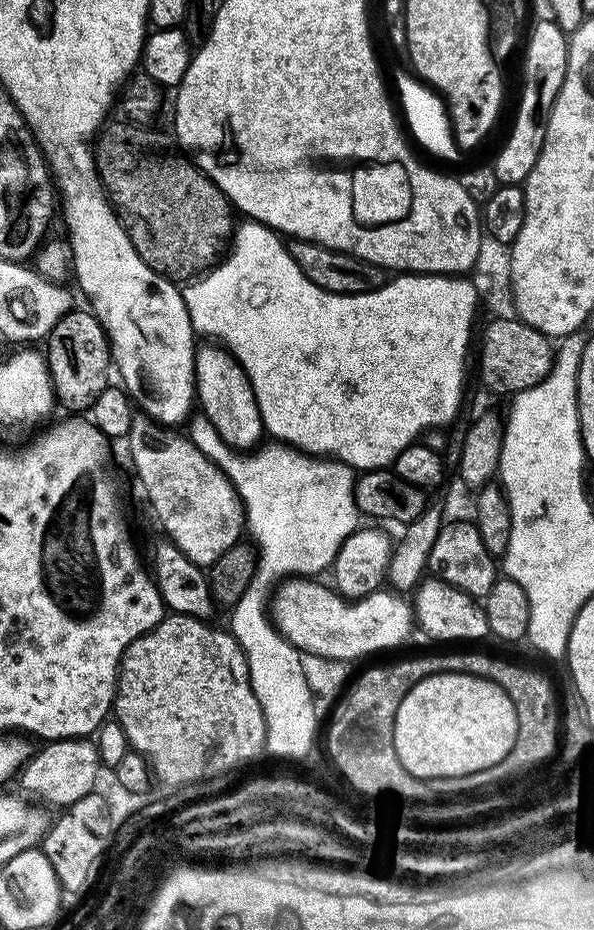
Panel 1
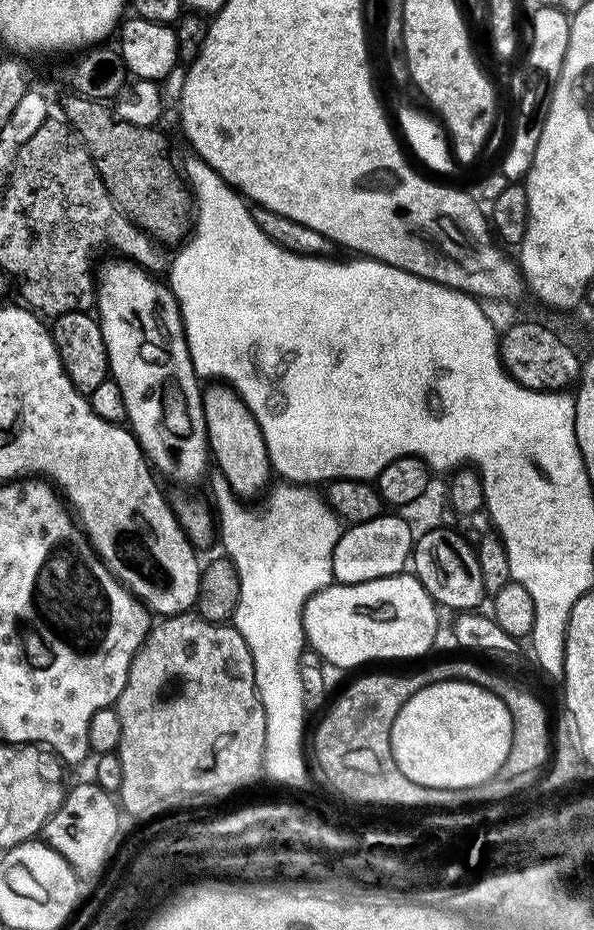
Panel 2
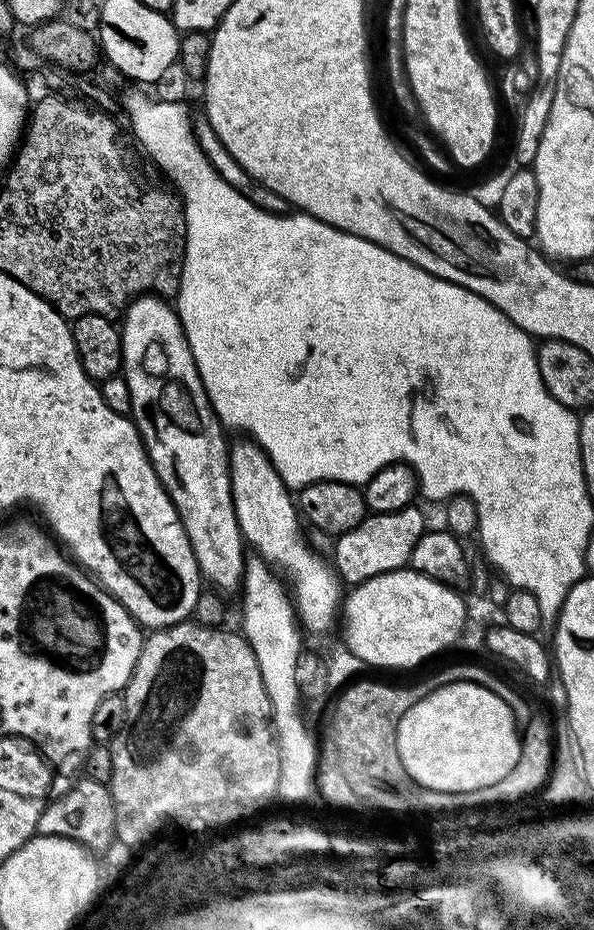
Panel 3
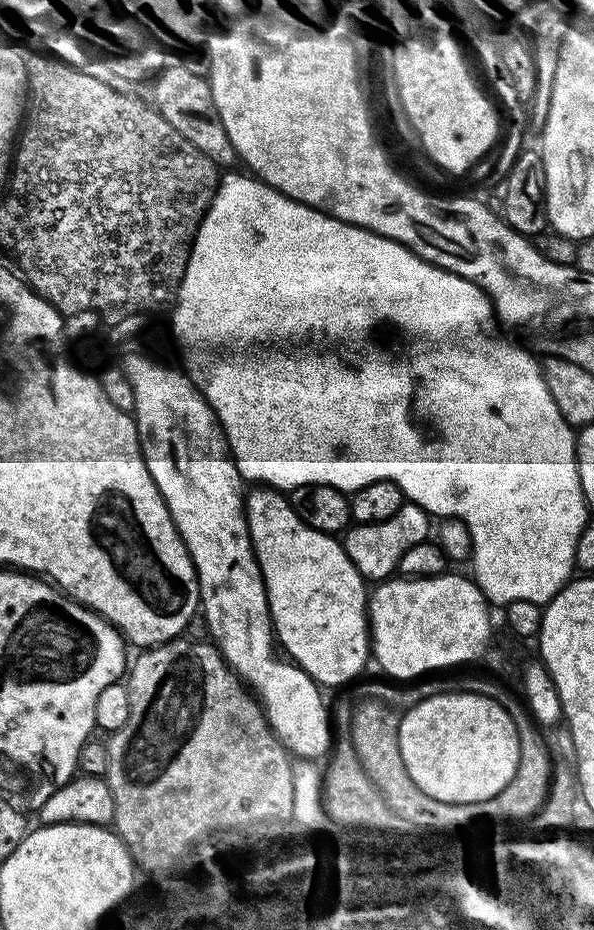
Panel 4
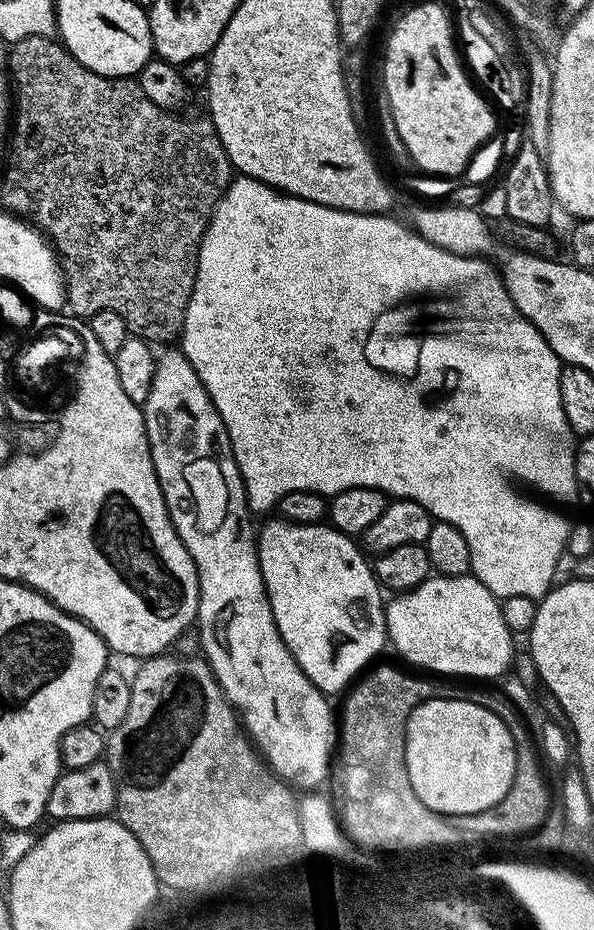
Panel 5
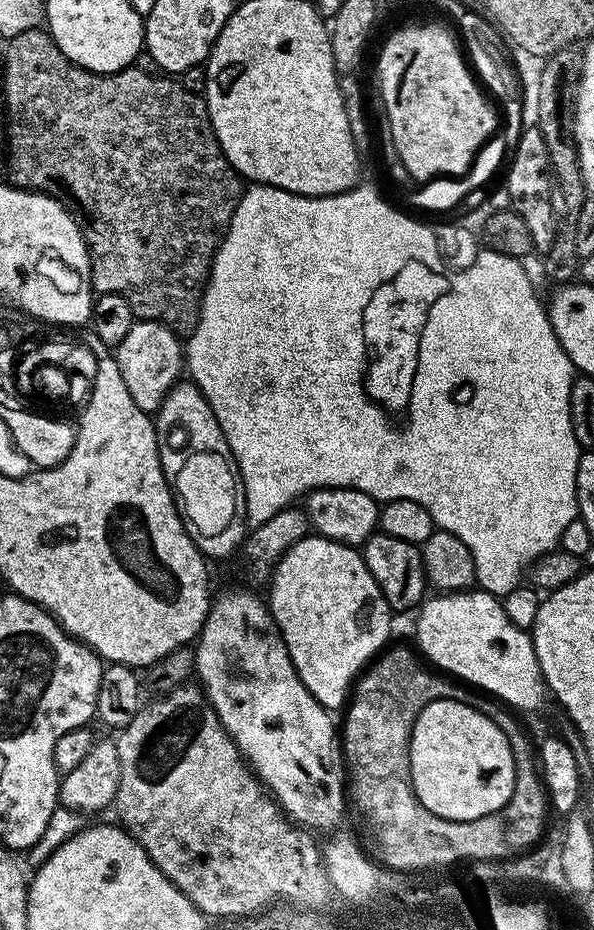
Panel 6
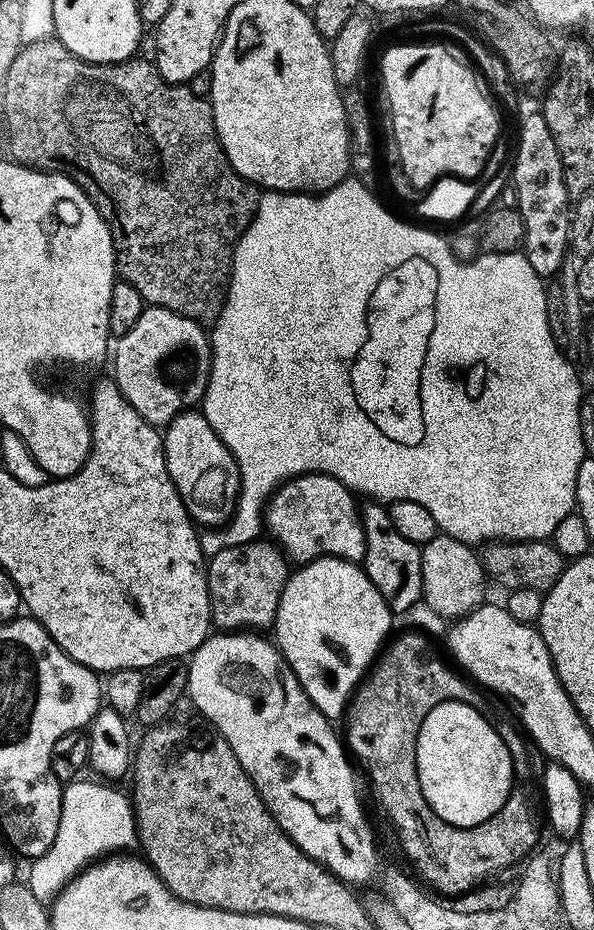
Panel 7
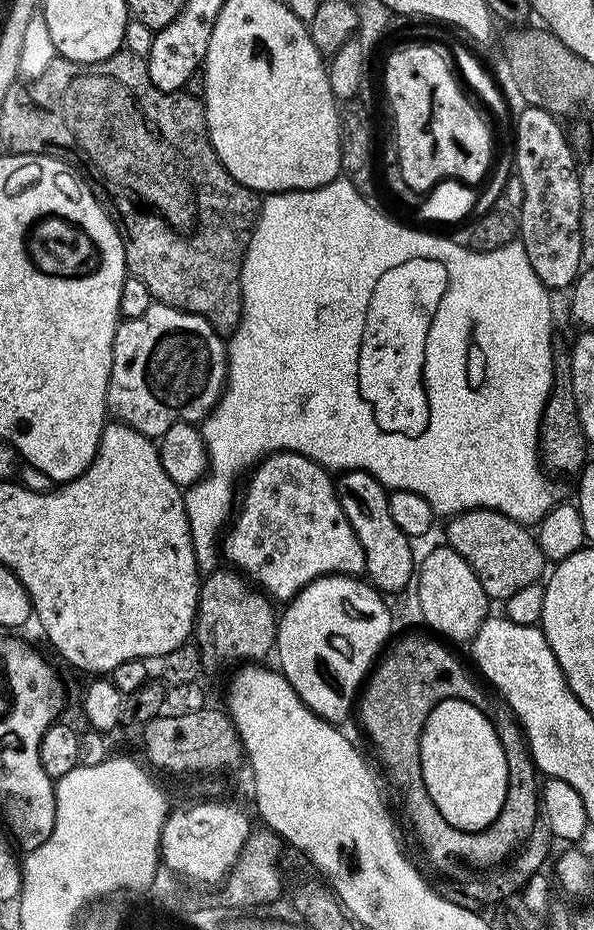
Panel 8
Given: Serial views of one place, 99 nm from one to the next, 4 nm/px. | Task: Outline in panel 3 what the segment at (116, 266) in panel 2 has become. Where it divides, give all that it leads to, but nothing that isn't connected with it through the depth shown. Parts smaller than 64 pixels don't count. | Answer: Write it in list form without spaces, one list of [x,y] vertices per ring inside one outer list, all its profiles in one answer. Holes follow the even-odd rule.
[[[145,294],[137,296],[133,299],[132,303],[124,309],[122,313],[122,321],[119,325],[120,329],[120,341],[122,342],[122,358],[124,359],[122,365],[122,375],[126,386],[130,386],[130,398],[132,399],[132,415],[131,419],[136,425],[136,431],[139,432],[141,440],[144,441],[144,451],[148,453],[148,461],[152,463],[153,470],[156,471],[156,476],[160,480],[160,485],[166,490],[166,494],[172,499],[172,505],[176,508],[176,513],[180,516],[181,522],[184,524],[184,529],[188,535],[188,541],[190,546],[194,550],[194,558],[198,562],[200,567],[201,577],[205,581],[208,580],[213,589],[219,590],[221,593],[232,592],[241,587],[244,570],[246,567],[246,555],[244,556],[244,550],[246,551],[246,543],[244,536],[240,532],[238,518],[235,516],[234,502],[232,501],[231,494],[231,476],[229,473],[229,441],[224,441],[224,435],[226,435],[225,429],[222,427],[220,420],[216,417],[215,412],[212,410],[212,405],[208,402],[208,396],[204,392],[204,387],[200,381],[200,375],[196,369],[196,363],[192,357],[192,351],[188,345],[188,339],[184,333],[184,327],[180,325],[180,317],[177,309],[173,307],[167,299],[154,296],[151,294]]]

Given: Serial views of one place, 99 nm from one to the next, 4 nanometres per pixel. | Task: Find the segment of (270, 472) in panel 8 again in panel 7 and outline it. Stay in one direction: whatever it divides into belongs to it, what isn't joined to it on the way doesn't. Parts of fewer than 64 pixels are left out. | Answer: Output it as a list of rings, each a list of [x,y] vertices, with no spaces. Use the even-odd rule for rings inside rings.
[[[308,472],[285,480],[271,496],[264,509],[263,527],[289,561],[297,565],[308,564],[320,556],[363,561],[366,534],[360,521],[357,497],[338,478]]]

